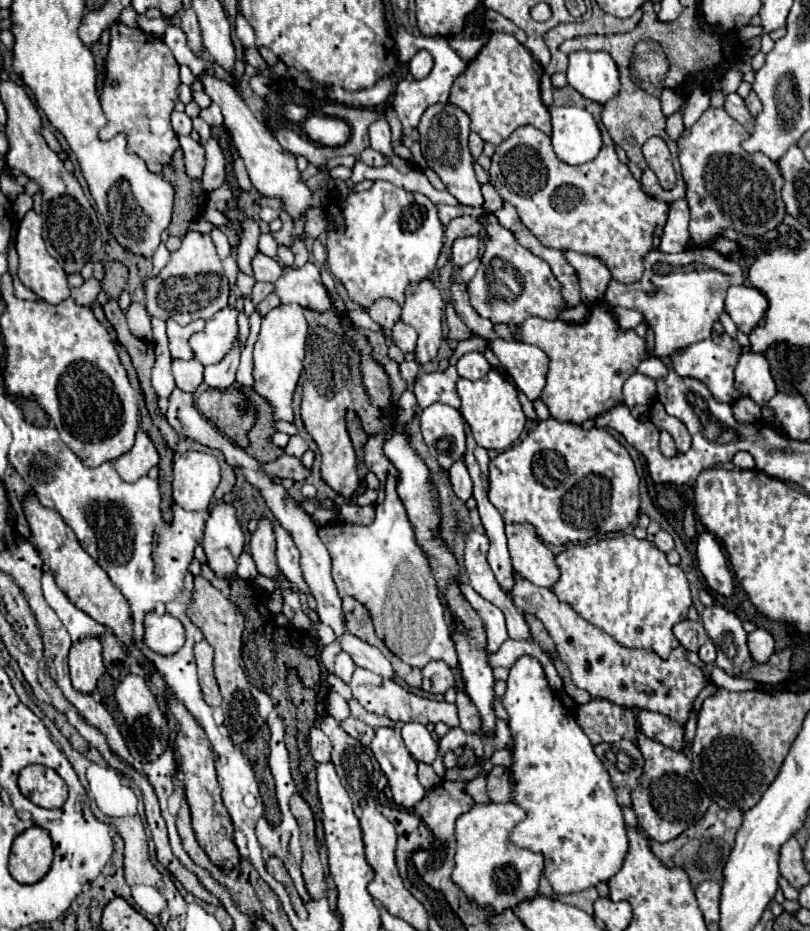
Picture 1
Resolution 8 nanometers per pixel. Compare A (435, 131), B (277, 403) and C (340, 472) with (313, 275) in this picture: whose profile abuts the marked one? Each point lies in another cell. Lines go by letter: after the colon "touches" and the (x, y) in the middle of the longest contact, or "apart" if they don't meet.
A: apart
B: touches (295, 303)
C: touches (318, 311)

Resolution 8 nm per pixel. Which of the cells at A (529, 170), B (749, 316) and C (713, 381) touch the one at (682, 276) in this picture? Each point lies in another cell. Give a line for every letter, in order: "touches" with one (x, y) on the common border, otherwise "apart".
A: touches (641, 274)
B: touches (726, 293)
C: touches (691, 344)

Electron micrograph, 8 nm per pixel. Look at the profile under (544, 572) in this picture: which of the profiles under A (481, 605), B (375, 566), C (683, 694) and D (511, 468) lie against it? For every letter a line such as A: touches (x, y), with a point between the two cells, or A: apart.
A: apart
B: apart
C: touches (533, 583)
D: touches (533, 529)

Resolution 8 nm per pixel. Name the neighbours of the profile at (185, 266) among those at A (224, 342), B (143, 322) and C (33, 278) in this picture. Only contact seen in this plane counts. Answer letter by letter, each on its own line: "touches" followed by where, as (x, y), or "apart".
A: touches (222, 307)
B: touches (147, 310)
C: apart

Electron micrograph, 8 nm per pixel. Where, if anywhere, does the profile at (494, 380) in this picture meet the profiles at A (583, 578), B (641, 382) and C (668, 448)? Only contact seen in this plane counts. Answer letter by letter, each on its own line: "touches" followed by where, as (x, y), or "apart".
A: apart
B: apart
C: apart

